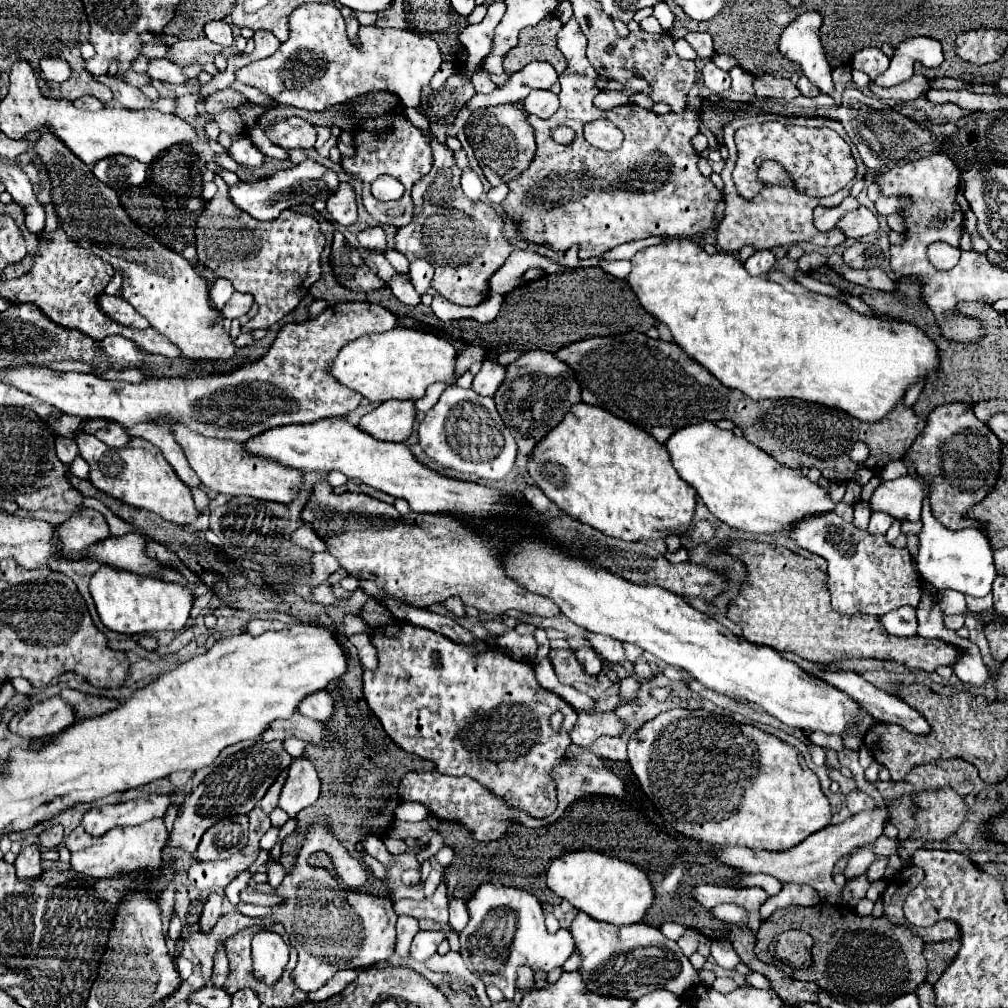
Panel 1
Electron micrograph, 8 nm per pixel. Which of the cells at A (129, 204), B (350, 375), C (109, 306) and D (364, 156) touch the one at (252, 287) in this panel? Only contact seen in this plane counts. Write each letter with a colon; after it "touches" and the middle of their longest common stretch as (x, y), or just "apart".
A: touches (195, 229)
B: apart
C: apart
D: apart

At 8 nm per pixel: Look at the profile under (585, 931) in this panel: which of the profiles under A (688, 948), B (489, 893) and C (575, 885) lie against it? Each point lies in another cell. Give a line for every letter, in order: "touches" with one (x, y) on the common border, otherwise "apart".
A: touches (681, 949)
B: touches (572, 937)
C: touches (608, 922)

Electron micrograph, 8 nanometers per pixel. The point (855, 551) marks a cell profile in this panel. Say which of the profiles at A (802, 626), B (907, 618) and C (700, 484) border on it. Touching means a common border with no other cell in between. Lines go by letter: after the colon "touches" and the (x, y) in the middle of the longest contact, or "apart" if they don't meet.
A: touches (842, 612)
B: touches (898, 608)
C: touches (807, 517)

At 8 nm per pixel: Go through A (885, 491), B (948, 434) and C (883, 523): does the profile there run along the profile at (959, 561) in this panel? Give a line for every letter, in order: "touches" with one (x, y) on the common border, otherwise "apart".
A: touches (921, 508)
B: touches (946, 526)
C: apart

